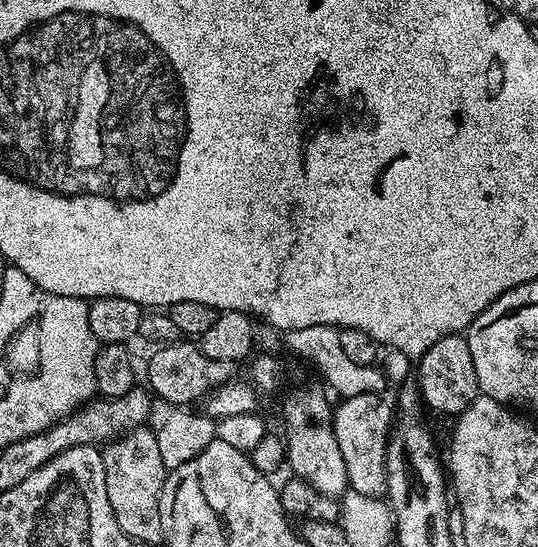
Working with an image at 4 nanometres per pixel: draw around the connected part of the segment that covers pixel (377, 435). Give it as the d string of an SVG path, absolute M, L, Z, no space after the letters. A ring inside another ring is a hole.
M379 394L356 395L339 400L334 409L334 434L340 455L344 455L349 488L369 497L378 497L386 488L386 441L390 437L392 416L381 400Z

